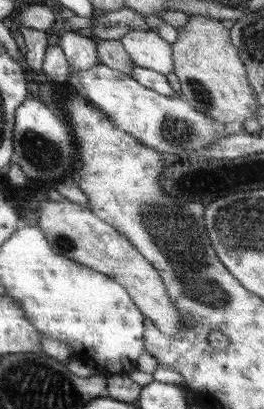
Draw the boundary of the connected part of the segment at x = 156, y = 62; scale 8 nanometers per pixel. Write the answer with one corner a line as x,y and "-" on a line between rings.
131,30
120,41
136,66
163,75
173,73
172,45
163,40
155,30

